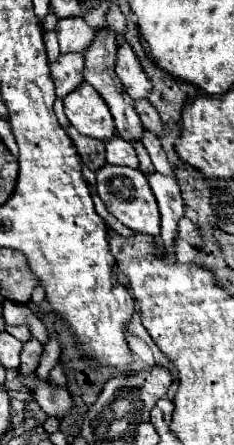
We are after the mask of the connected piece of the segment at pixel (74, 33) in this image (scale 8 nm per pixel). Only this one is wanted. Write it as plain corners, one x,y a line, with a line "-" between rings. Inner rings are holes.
82,17
58,19
56,35
60,43
60,53
80,53
84,55
90,41
94,41
94,31

